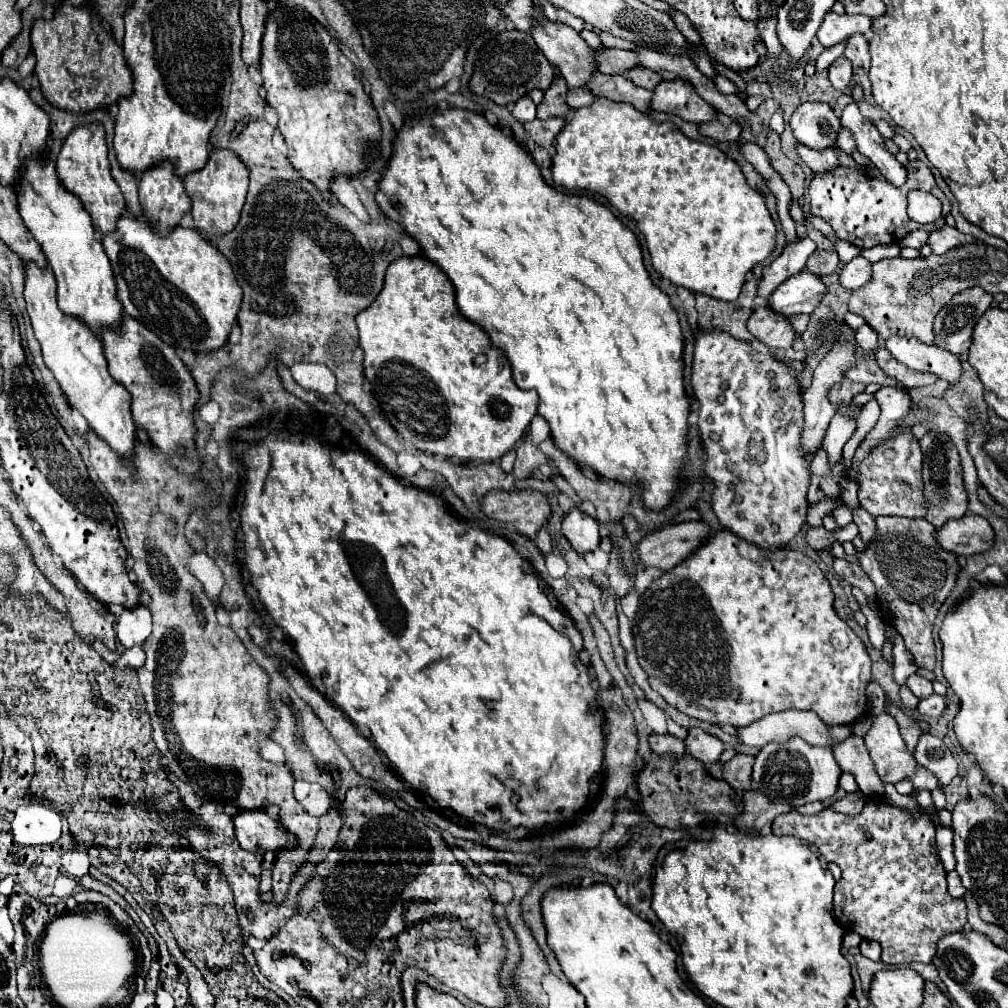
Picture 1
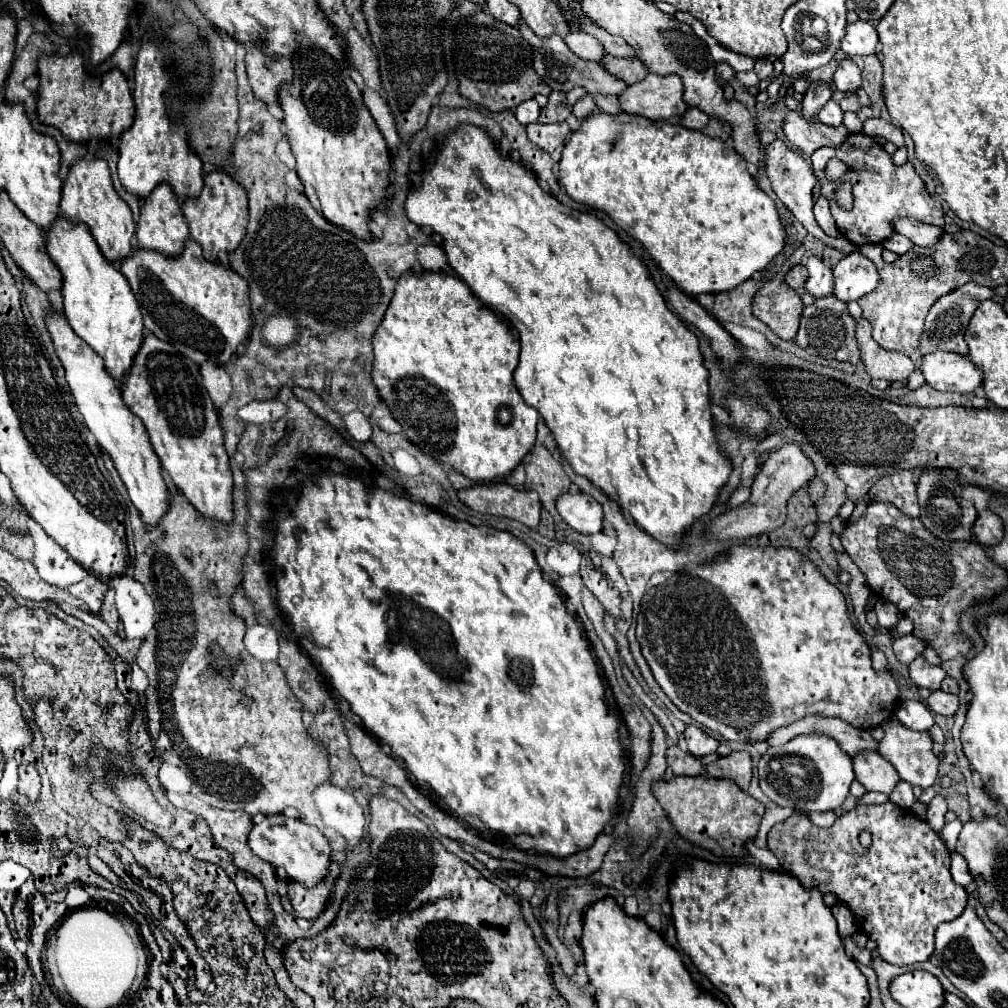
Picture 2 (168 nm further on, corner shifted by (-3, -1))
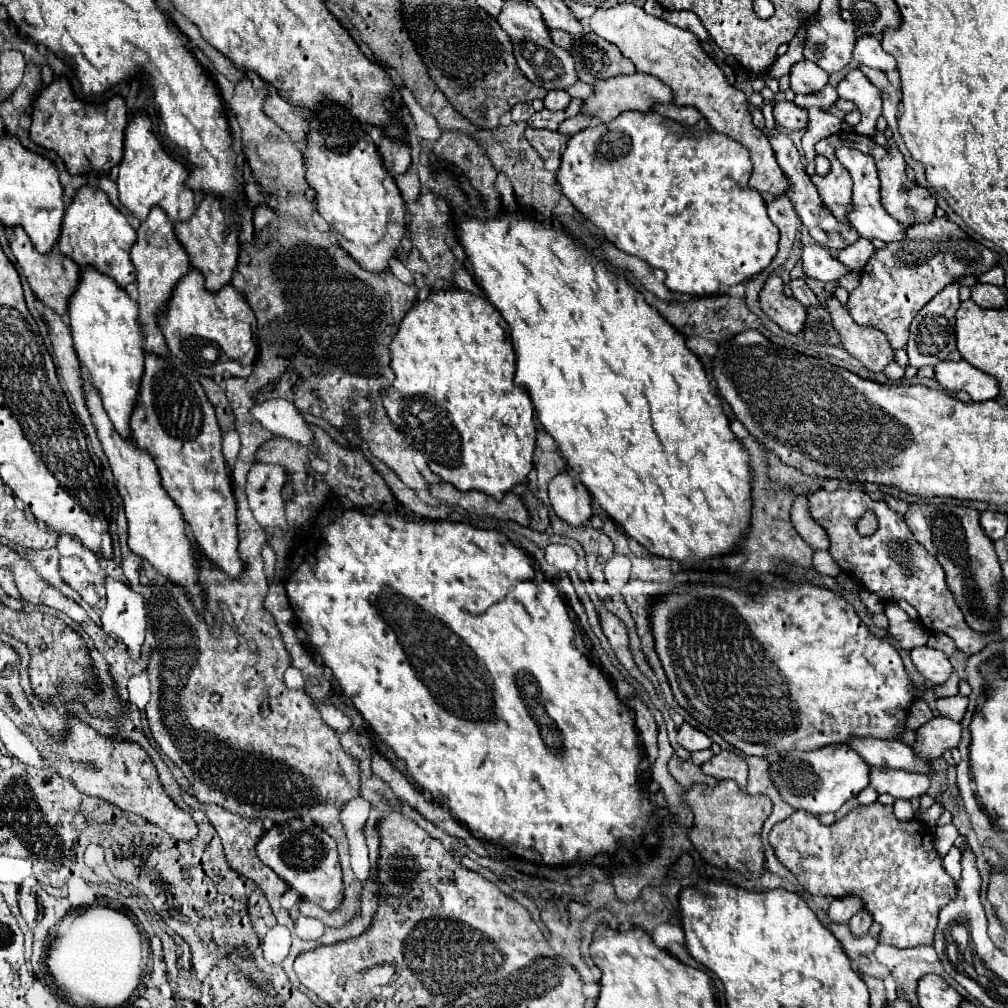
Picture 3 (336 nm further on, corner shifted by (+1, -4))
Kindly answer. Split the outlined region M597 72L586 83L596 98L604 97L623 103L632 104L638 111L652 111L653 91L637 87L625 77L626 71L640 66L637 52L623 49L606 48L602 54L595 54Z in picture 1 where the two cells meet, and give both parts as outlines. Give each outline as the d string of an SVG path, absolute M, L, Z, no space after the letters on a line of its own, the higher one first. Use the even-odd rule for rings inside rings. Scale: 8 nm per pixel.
M606 48L602 54L595 54L597 72L604 75L625 75L626 71L640 66L637 52L623 49Z
M596 72L590 77L586 87L596 98L604 97L612 99L612 101L632 104L642 113L653 110L651 107L653 91L637 87L625 75L612 76Z

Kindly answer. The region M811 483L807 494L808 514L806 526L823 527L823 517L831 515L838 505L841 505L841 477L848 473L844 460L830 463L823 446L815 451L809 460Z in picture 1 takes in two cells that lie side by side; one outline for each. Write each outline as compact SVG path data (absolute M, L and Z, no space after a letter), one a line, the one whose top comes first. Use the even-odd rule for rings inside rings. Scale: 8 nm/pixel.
M823 446L815 451L809 460L811 483L807 494L808 504L816 503L826 498L841 498L840 481L848 473L844 460L830 463Z
M826 498L816 503L816 505L811 505L808 508L806 526L814 528L823 527L823 517L831 515L832 511L842 503L842 498Z

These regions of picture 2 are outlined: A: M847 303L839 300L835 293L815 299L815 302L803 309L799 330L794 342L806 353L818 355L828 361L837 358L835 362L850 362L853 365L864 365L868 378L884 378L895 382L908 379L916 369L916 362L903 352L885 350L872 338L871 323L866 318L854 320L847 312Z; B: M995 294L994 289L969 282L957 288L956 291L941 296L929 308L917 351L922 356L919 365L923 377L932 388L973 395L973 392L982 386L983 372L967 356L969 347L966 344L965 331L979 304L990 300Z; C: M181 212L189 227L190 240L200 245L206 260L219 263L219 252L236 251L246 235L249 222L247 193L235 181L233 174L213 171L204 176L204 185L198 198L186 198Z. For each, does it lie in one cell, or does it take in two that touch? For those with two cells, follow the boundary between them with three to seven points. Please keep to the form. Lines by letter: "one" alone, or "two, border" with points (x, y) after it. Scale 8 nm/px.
A: two, border (856, 322), (854, 334), (859, 348), (861, 363)
B: two, border (922, 356), (938, 350), (952, 351), (966, 356)
C: one

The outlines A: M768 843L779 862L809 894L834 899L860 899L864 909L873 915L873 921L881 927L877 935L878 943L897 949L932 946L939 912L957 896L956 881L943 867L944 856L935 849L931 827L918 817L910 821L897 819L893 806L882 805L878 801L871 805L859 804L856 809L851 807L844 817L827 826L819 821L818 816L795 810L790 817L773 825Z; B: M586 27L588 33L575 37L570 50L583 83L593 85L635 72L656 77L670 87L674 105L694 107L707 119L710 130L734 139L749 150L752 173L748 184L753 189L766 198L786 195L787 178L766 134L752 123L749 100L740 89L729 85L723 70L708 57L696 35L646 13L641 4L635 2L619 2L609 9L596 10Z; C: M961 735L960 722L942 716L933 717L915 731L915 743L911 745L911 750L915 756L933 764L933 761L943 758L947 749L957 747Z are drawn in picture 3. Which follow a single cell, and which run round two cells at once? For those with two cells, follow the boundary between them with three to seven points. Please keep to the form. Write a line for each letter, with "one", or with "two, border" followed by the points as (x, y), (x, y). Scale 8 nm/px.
A: one
B: two, border (589, 31), (593, 30), (600, 37), (611, 42), (635, 67), (636, 71)
C: one

